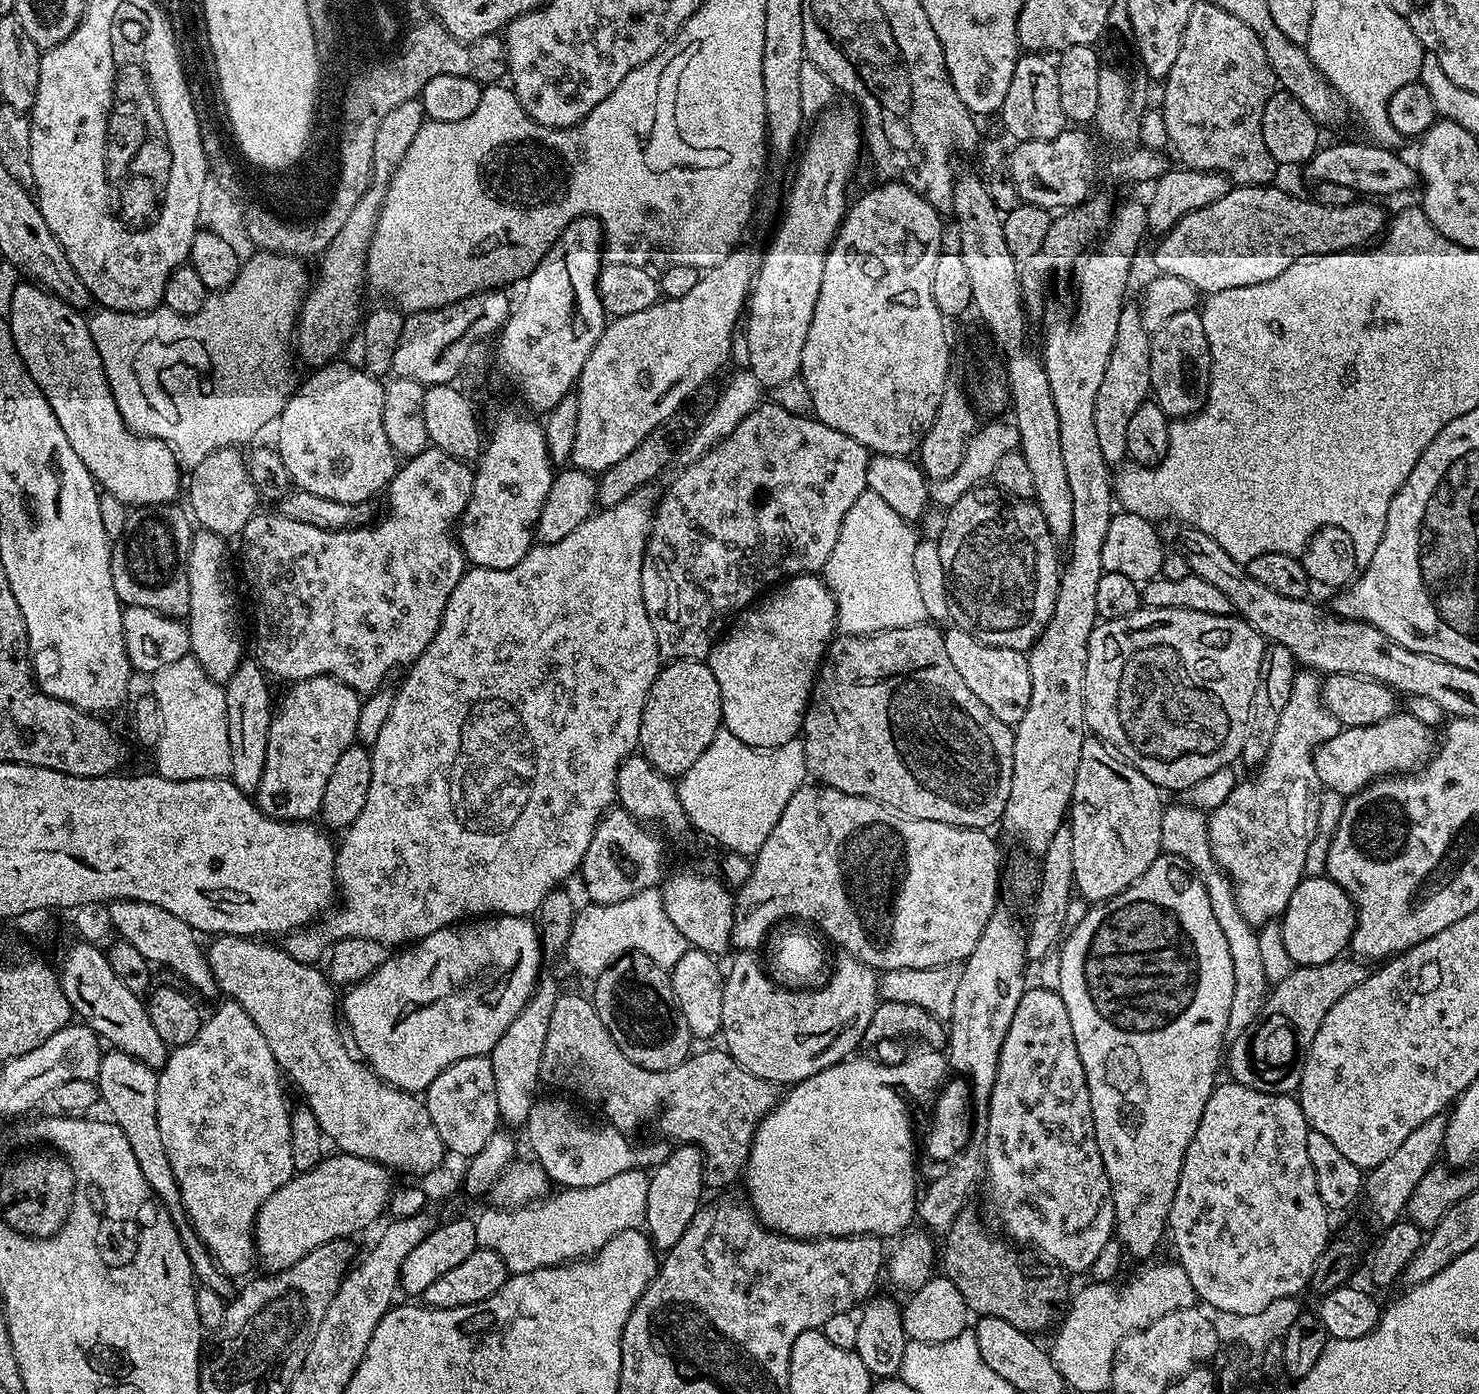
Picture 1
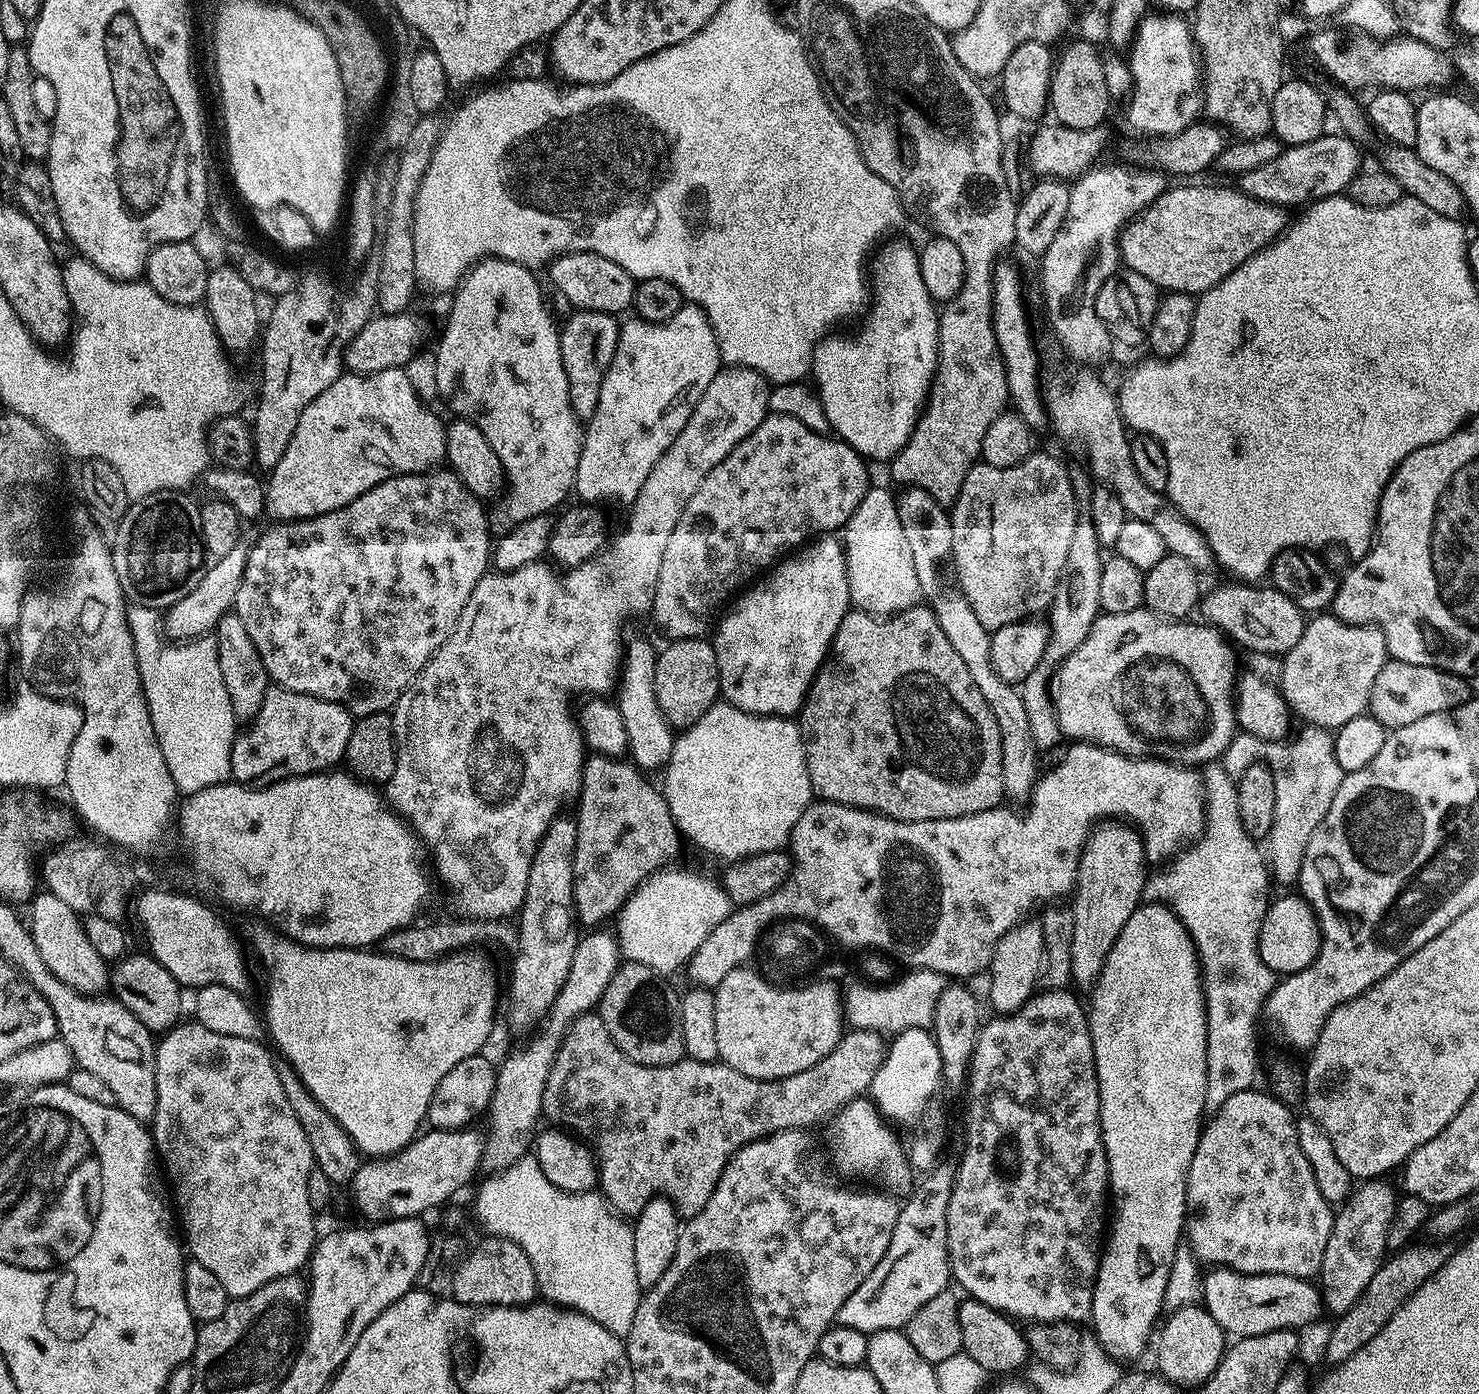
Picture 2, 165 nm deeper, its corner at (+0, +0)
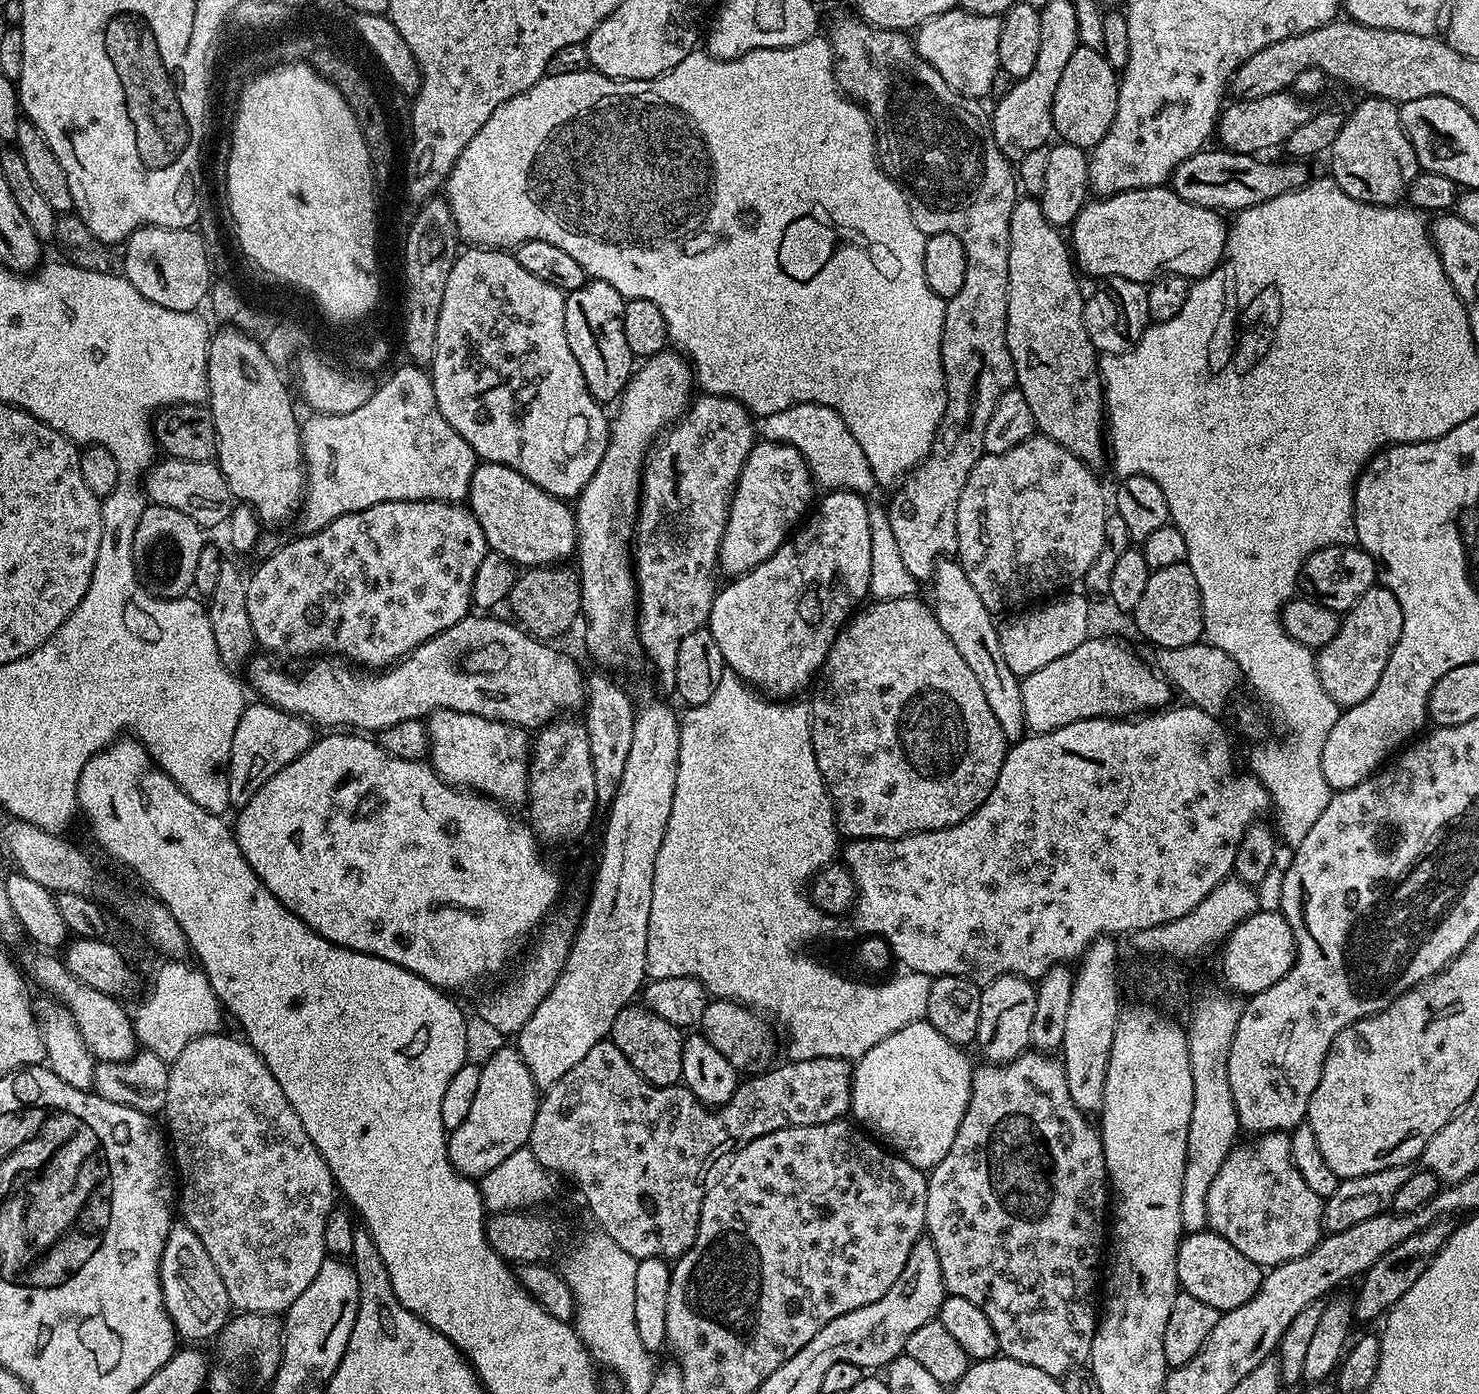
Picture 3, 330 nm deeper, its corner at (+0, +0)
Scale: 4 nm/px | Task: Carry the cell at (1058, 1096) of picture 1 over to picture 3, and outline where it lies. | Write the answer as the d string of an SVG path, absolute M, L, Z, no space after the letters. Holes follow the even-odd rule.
M1029 1050L1023 1052L1018 1058L1014 1058L1009 1064L989 1064L981 1063L972 1073L972 1097L966 1106L966 1114L962 1118L962 1122L958 1126L958 1134L954 1134L954 1142L950 1146L950 1150L946 1150L946 1158L942 1158L942 1162L938 1162L927 1173L928 1189L926 1190L926 1218L924 1226L926 1229L927 1239L931 1240L934 1250L938 1254L938 1266L942 1266L942 1278L944 1279L944 1287L951 1295L958 1298L966 1298L966 1302L970 1302L974 1306L978 1306L978 1310L982 1310L982 1314L986 1314L986 1318L990 1320L990 1326L994 1326L994 1334L998 1334L998 1346L1003 1355L1009 1356L1011 1360L1022 1362L1026 1366L1034 1366L1038 1370L1042 1370L1046 1374L1063 1378L1066 1373L1074 1368L1079 1368L1092 1355L1092 1343L1094 1342L1094 1334L1096 1333L1096 1325L1098 1323L1098 1280L1096 1284L1096 1267L1100 1264L1100 1255L1106 1252L1106 1220L1104 1224L1104 1215L1110 1212L1110 1185L1108 1183L1108 1171L1106 1170L1106 1162L1104 1161L1104 1147L1100 1141L1100 1134L1095 1123L1092 1124L1089 1117L1078 1106L1074 1106L1074 1098L1070 1098L1070 1086L1066 1084L1066 1074L1064 1073L1063 1063L1055 1055Z

